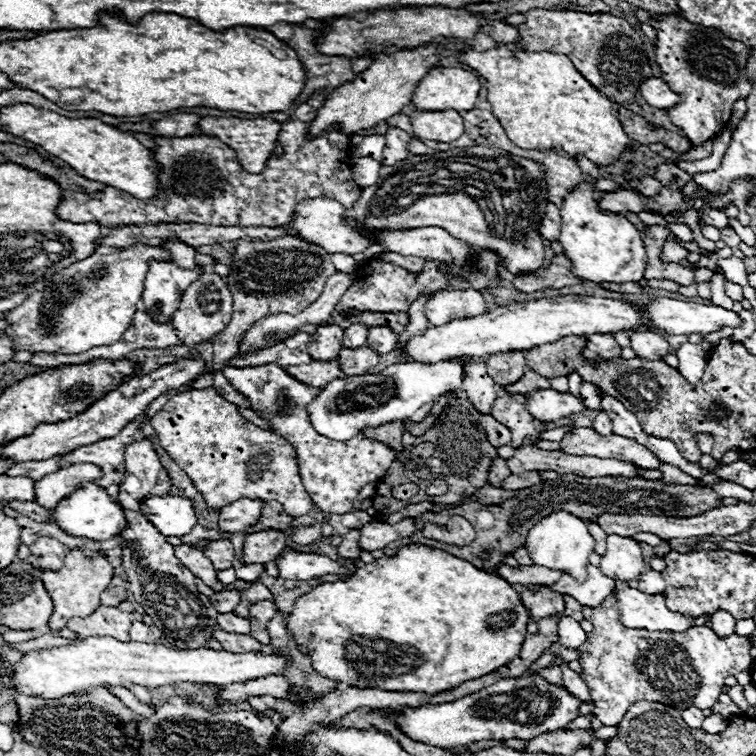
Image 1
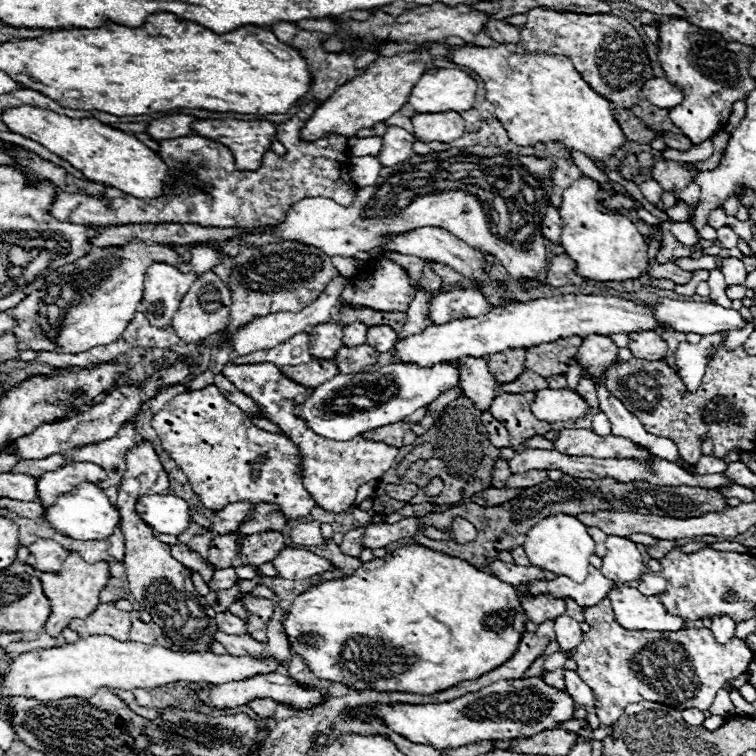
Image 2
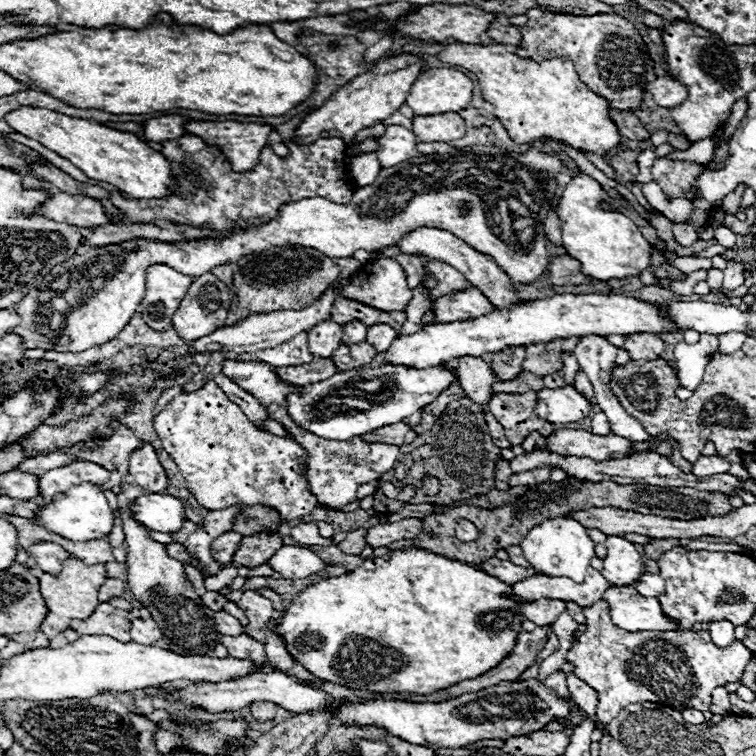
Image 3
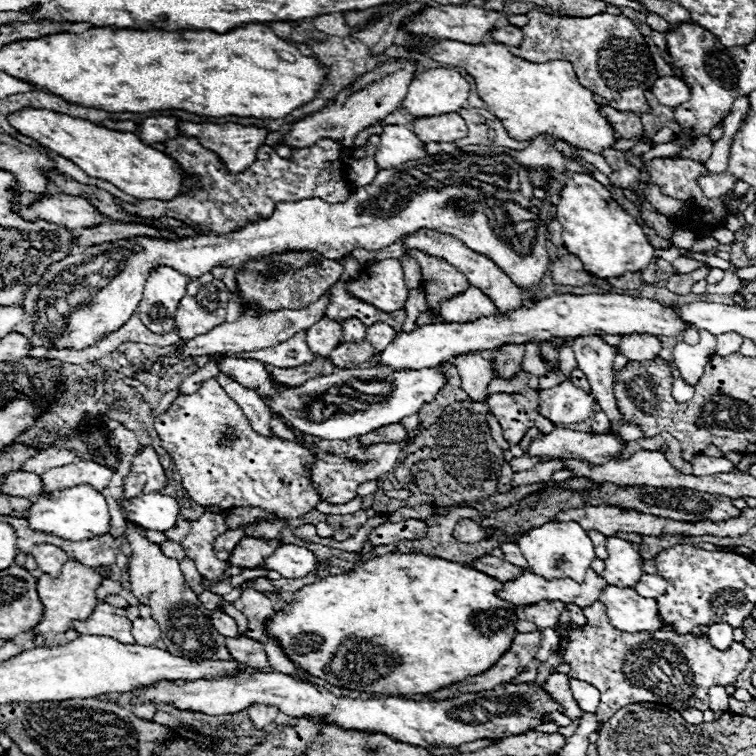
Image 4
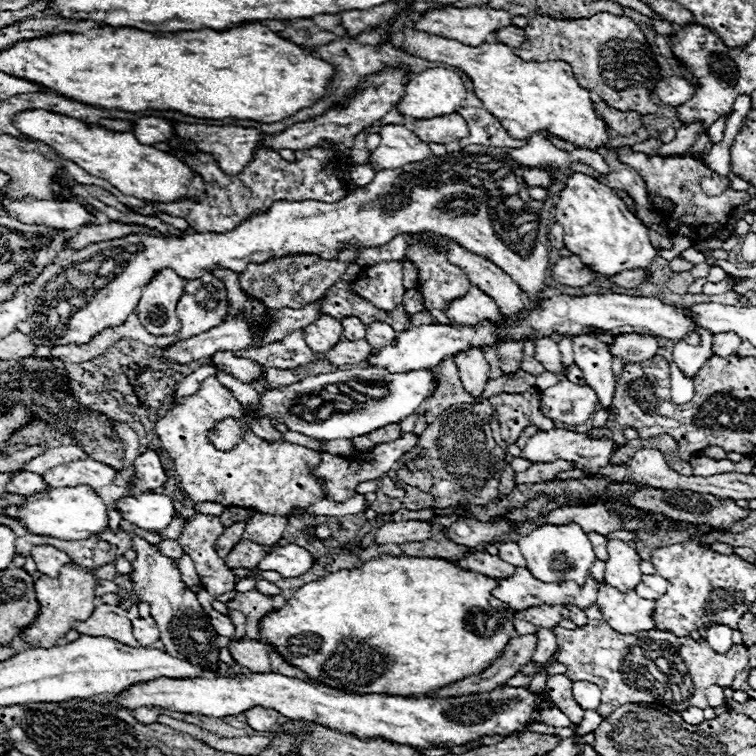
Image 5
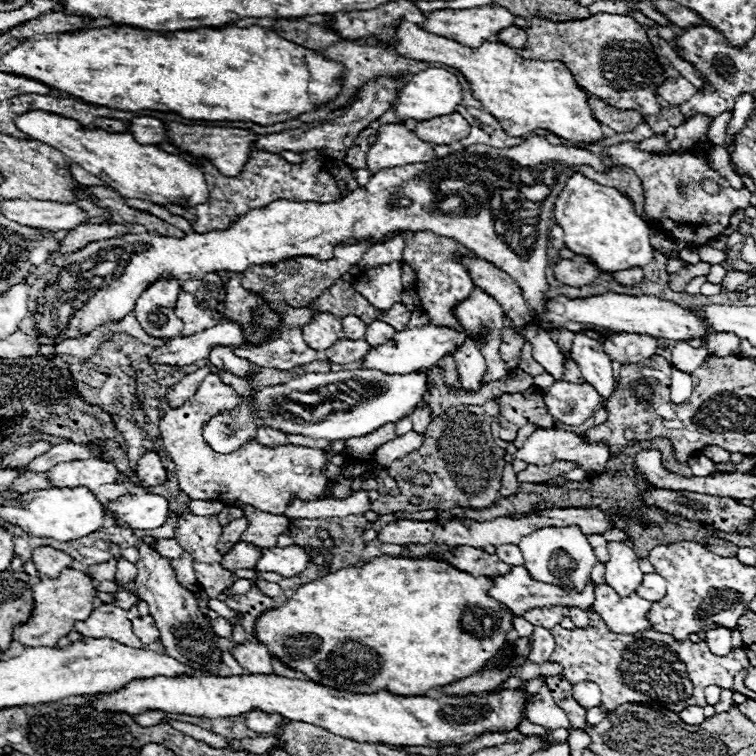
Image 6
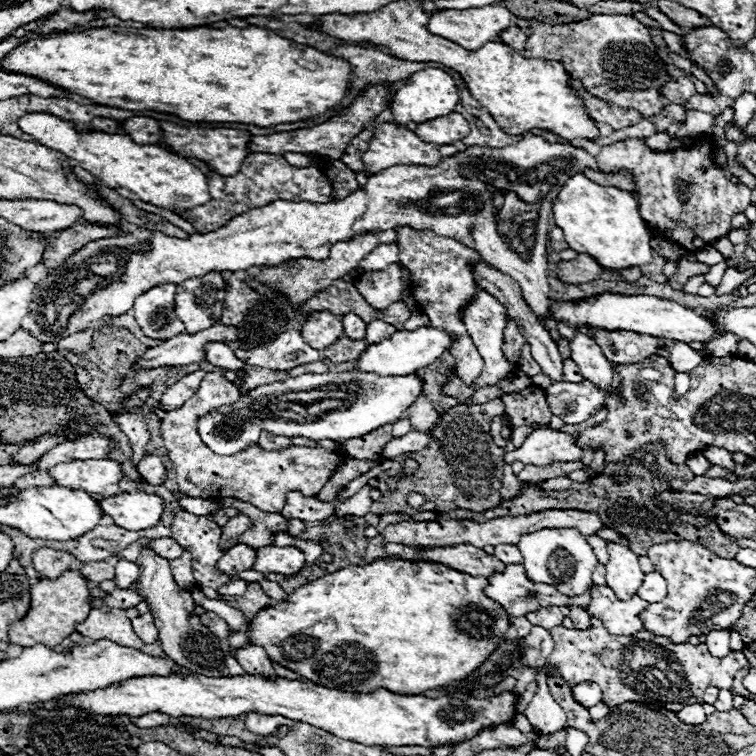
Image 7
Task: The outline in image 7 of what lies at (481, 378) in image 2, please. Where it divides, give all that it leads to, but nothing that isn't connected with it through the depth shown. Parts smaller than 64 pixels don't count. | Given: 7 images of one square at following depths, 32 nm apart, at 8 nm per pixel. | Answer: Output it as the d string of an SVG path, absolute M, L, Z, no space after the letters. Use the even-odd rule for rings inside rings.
M404 226L396 232L398 240L398 264L410 272L410 292L416 300L416 306L422 314L428 316L430 326L444 330L452 338L452 356L456 358L456 372L464 380L464 384L472 384L472 380L482 372L482 356L478 354L476 346L472 344L472 338L466 332L466 326L462 322L462 306L474 300L474 294L478 292L478 284L474 280L474 264L482 262L478 258L478 252L474 248L468 248L466 244L438 236L430 230L414 230L410 226Z

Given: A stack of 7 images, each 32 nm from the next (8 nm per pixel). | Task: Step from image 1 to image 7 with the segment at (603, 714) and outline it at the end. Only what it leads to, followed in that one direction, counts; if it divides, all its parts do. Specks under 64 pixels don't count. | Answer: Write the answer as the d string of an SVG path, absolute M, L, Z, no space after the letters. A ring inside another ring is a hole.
M592 618L590 630L568 630L556 626L550 630L550 636L554 640L554 650L550 658L546 658L546 664L554 666L556 672L548 676L562 678L570 688L578 682L600 684L604 702L610 708L622 702L640 702L678 712L690 702L702 704L702 694L708 686L730 688L734 674L748 666L742 650L730 652L724 658L714 658L704 644L672 644L668 638L658 638L650 632L612 636L596 618Z

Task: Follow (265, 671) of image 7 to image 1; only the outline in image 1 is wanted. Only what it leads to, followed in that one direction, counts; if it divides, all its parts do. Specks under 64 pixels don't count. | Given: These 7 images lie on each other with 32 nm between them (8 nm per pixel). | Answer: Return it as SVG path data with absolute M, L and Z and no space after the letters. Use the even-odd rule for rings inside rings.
M220 628L214 630L214 638L230 652L234 654L242 654L242 652L250 652L250 650L264 650L264 644L260 644L258 640L250 638L250 634L228 634Z

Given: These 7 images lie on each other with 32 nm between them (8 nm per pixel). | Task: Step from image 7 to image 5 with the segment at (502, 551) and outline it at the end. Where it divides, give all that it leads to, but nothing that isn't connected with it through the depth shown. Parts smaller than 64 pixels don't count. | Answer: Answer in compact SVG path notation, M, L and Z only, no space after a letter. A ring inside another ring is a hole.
M508 542L508 544L500 544L498 546L498 556L506 562L510 562L512 566L524 566L524 556L520 552L520 548L514 544L514 542Z

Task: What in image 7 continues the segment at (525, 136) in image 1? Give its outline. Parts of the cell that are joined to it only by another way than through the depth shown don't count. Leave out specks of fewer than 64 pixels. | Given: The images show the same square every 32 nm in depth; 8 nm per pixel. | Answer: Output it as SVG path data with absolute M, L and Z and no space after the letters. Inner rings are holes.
M394 2L372 14L326 14L320 16L314 24L310 24L310 28L362 46L384 46L392 56L400 60L438 62L448 66L450 70L462 76L472 98L476 98L482 104L482 108L494 114L494 120L498 122L498 126L502 126L502 130L506 130L506 134L522 136L532 128L560 134L566 140L592 140L600 134L596 122L588 118L582 100L576 98L566 86L568 72L560 62L544 58L524 58L510 46L492 48L502 46L500 42L484 44L480 50L472 52L464 50L462 46L434 36L426 30L428 18L432 14L434 10L426 12L420 2Z

